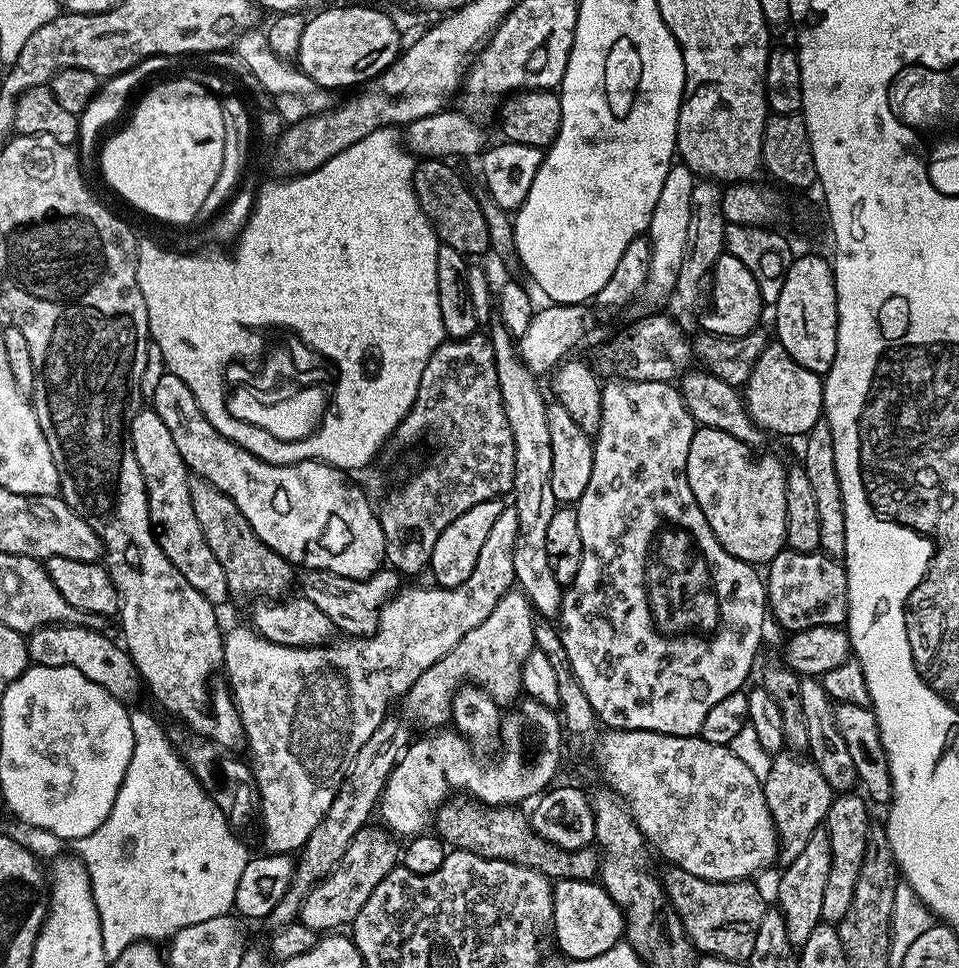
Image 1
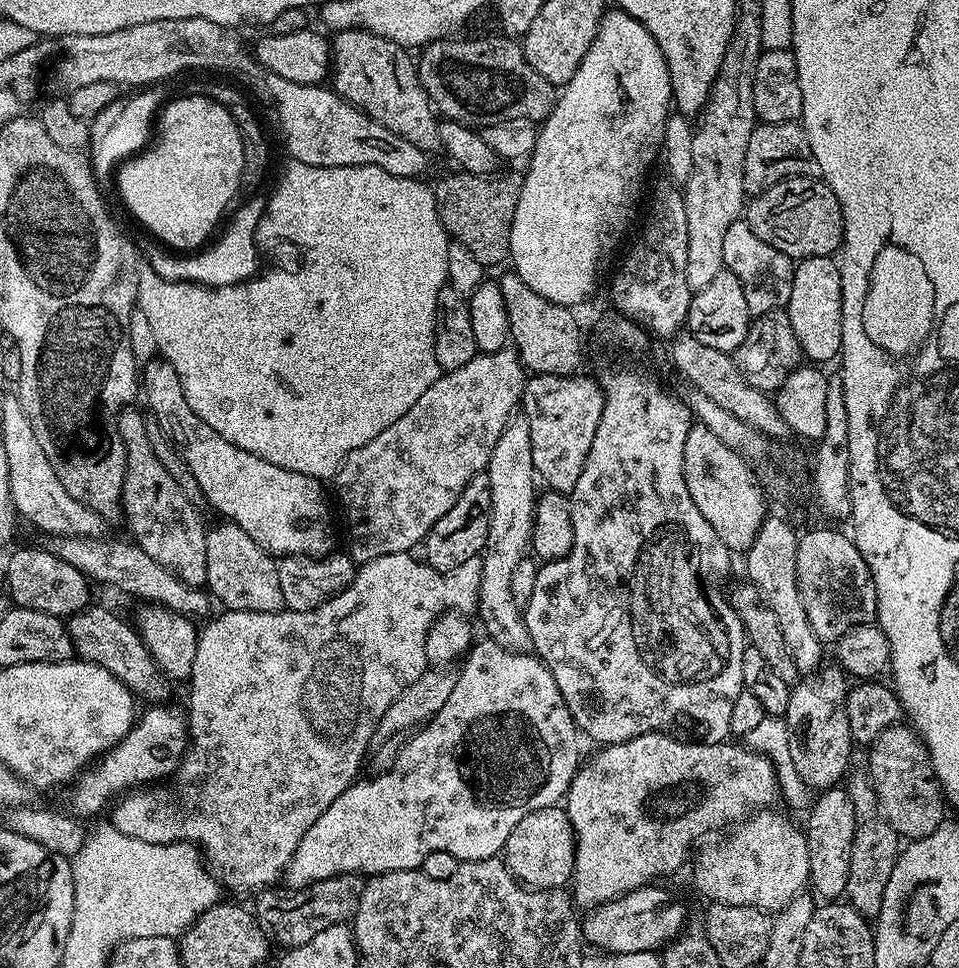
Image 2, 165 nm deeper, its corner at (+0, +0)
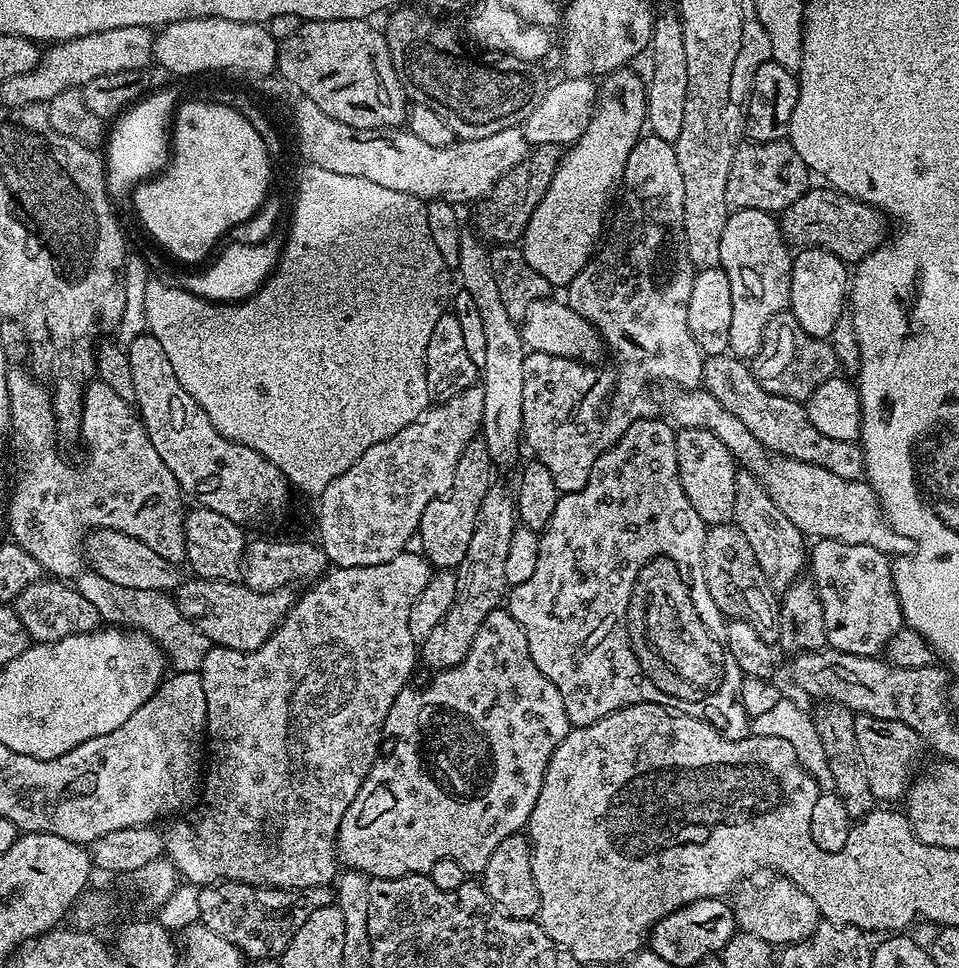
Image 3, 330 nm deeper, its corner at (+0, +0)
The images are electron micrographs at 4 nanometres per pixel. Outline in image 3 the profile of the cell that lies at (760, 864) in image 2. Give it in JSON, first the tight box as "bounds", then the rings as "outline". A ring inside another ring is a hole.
{"bounds":[731,879,822,946],"outline":[[[775,879],[769,884],[762,885],[761,888],[741,887],[731,897],[736,927],[739,931],[754,934],[754,938],[762,938],[762,942],[773,946],[797,944],[805,940],[820,924],[822,919],[820,911],[818,906],[814,906],[814,898],[810,898],[810,894],[799,888],[794,880]]]}

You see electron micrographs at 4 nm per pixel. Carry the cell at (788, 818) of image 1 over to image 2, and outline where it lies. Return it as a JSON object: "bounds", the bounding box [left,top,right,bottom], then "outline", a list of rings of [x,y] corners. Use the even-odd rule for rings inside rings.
{"bounds":[782,666,854,790],"outline":[[[821,666],[815,672],[805,675],[799,682],[791,685],[790,704],[782,718],[784,725],[788,727],[790,758],[794,758],[794,766],[802,782],[806,782],[813,790],[823,790],[839,785],[845,779],[844,771],[848,768],[848,759],[852,756],[852,748],[854,749],[850,718],[846,718],[846,698],[850,680],[843,668],[831,667]]]}

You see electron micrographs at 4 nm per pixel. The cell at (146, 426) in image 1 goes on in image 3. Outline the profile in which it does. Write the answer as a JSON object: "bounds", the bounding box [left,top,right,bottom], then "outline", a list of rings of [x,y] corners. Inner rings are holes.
{"bounds":[6,366,186,582],"outline":[[[20,366],[9,367],[6,378],[10,400],[7,443],[12,444],[12,464],[16,467],[16,481],[12,484],[12,497],[8,500],[8,528],[12,531],[14,543],[22,546],[22,550],[26,550],[26,554],[30,554],[30,558],[34,558],[34,562],[38,562],[49,577],[65,582],[81,574],[86,564],[82,551],[85,535],[97,528],[130,534],[130,538],[146,542],[154,554],[162,554],[166,562],[183,565],[186,554],[185,501],[174,474],[170,474],[170,470],[166,470],[166,462],[158,458],[158,450],[154,450],[154,442],[150,442],[135,407],[118,398],[110,386],[104,385],[99,378],[93,379],[84,390],[80,423],[80,440],[88,449],[80,465],[67,464],[56,453],[58,437],[56,417],[52,415],[51,391],[31,371],[24,370]]]}

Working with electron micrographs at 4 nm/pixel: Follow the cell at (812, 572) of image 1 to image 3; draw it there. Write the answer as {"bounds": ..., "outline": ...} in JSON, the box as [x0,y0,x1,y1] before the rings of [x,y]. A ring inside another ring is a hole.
{"bounds":[810,540,904,657],"outline":[[[816,540],[810,548],[810,579],[822,602],[827,647],[856,656],[879,657],[904,624],[892,577],[892,560],[874,546]]]}

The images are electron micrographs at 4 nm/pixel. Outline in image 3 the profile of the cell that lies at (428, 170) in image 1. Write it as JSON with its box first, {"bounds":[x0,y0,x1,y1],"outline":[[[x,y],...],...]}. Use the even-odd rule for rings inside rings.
{"bounds":[475,144,562,246],"outline":[[[559,144],[535,145],[528,159],[514,166],[514,170],[507,172],[488,191],[487,196],[475,205],[477,228],[475,231],[489,245],[512,246],[523,237],[534,210],[538,210],[538,202],[542,202],[546,190],[550,190],[550,182],[558,170],[561,155],[562,148]]]}

